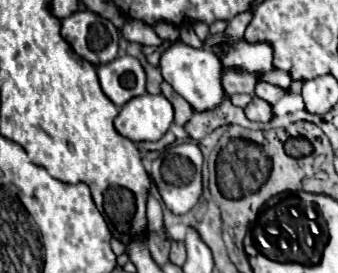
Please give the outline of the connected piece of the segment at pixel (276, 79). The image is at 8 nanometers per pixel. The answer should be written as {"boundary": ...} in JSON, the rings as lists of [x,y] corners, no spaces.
{"boundary":[[[272,69],[271,71],[264,73],[259,81],[265,81],[272,85],[280,85],[280,87],[288,87],[292,83],[292,77],[288,71],[282,71],[282,69]]]}

